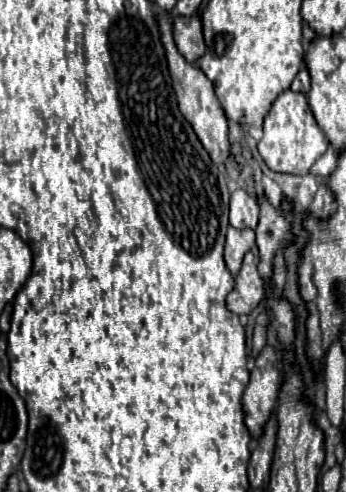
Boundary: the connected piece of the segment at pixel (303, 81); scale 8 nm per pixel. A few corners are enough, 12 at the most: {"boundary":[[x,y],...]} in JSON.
{"boundary":[[300,69],[292,81],[292,91],[308,93],[310,75],[308,69]]}

